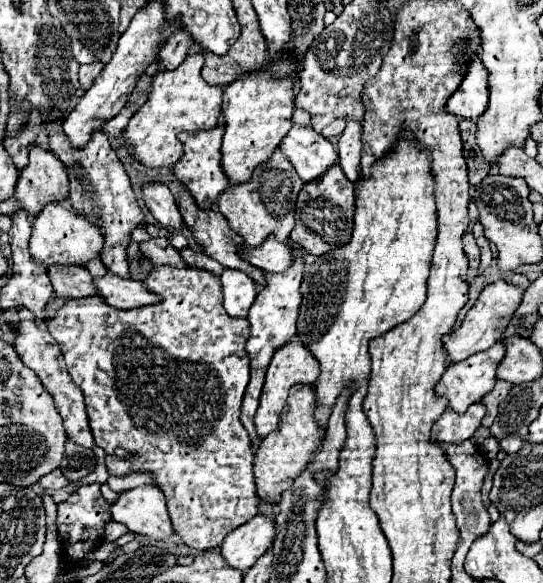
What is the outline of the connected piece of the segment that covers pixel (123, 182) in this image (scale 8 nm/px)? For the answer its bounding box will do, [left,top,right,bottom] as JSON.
[45,120,145,278]

